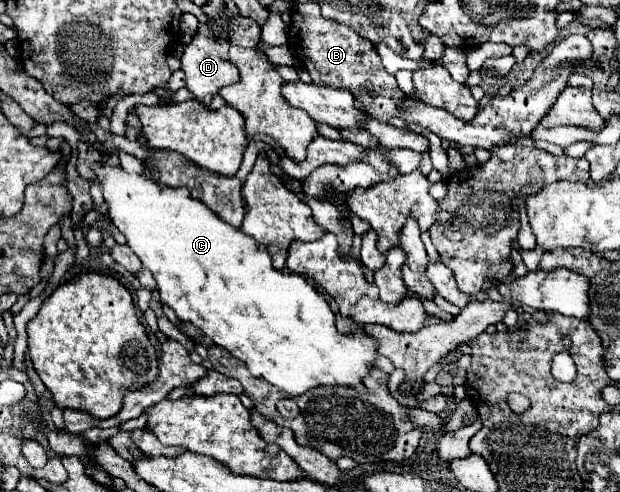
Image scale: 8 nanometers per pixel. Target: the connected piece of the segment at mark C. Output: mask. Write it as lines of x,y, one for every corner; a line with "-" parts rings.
103,162
91,164
95,182
101,186
109,220
125,236
127,246
139,256
143,268
151,270
157,280
161,302
173,308
177,318
193,324
217,346
227,348
243,360
253,376
265,378
269,384
299,396
313,386
357,386
369,374
377,354
377,342
363,332
341,334
335,328
335,314
323,294
303,276
275,270
265,246
253,242
241,228
229,226
219,214
209,210
205,202
191,198
187,188
171,188
161,182
151,182
149,176
125,172
121,166

